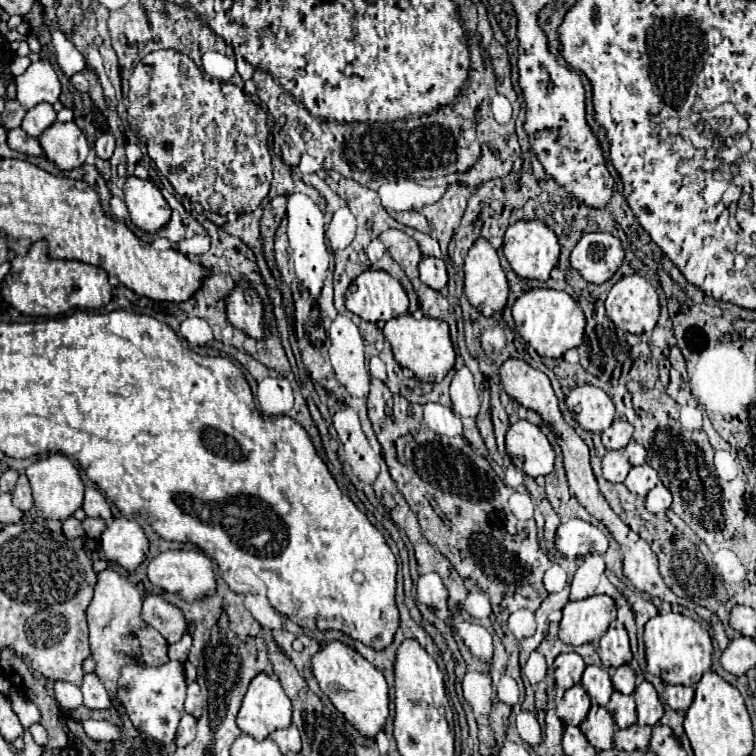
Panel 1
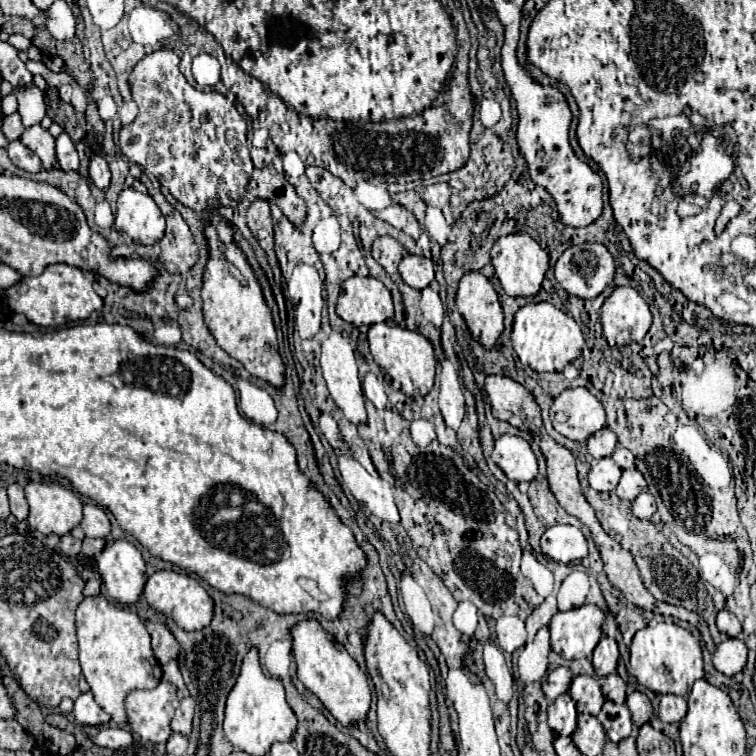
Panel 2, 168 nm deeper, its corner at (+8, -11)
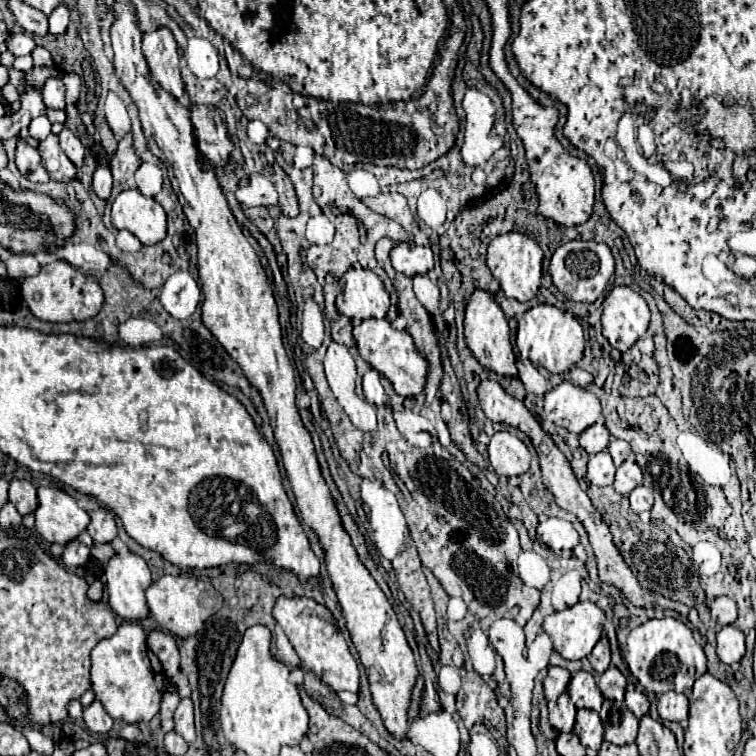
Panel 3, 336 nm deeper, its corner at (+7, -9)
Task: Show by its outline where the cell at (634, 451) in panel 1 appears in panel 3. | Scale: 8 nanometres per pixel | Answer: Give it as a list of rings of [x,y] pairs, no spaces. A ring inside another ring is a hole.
[[[611,438],[611,444],[609,444],[607,450],[609,450],[615,466],[621,466],[621,464],[627,460],[627,456],[631,454],[629,444],[627,444],[625,440],[619,440],[619,438]]]

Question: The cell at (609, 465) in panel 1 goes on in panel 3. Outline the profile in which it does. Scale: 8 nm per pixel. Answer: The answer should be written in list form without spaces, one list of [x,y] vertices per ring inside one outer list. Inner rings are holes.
[[[607,450],[599,454],[591,454],[587,464],[587,480],[595,486],[611,486],[615,478],[615,470],[617,468]]]

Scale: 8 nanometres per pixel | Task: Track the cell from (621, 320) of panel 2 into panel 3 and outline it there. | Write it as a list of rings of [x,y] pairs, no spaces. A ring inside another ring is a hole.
[[[615,286],[602,307],[602,333],[613,348],[625,352],[647,332],[649,306],[629,286]]]

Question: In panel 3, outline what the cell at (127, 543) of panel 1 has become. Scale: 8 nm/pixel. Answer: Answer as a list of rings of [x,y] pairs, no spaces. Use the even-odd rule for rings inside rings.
[[[115,554],[105,568],[109,604],[125,620],[143,620],[149,614],[145,590],[151,584],[147,562],[137,554]]]

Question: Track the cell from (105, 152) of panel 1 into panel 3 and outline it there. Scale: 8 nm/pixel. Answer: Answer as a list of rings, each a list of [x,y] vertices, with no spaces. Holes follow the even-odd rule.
[[[97,166],[95,174],[93,174],[91,188],[103,200],[107,200],[111,196],[111,170],[107,166]]]

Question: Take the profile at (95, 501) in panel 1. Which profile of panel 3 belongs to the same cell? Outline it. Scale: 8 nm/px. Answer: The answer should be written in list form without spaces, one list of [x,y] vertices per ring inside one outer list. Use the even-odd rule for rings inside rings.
[[[97,508],[91,512],[91,522],[87,526],[93,542],[111,542],[117,536],[117,524],[109,510]]]

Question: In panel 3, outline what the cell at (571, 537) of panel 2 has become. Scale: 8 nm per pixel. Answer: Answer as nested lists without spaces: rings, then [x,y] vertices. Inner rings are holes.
[[[545,518],[537,526],[537,536],[543,544],[547,544],[555,554],[563,550],[573,550],[579,544],[579,534],[571,522],[561,518]]]

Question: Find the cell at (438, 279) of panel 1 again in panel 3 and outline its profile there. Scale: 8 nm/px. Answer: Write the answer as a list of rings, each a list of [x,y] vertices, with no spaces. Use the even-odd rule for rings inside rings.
[[[401,242],[391,250],[391,264],[397,272],[413,278],[417,274],[427,274],[433,270],[433,252],[431,248],[423,248],[417,244]]]

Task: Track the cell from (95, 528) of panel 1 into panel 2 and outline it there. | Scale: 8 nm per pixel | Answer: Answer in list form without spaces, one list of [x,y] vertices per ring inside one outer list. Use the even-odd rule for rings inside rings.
[[[84,538],[82,552],[86,556],[96,556],[96,554],[100,554],[104,550],[104,546],[106,546],[106,540],[104,538]]]

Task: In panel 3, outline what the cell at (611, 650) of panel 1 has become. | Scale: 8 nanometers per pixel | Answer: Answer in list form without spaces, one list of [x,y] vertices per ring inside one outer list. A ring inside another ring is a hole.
[[[605,634],[601,636],[601,640],[593,648],[593,652],[589,654],[589,662],[597,674],[603,674],[611,666],[611,650],[609,650],[609,640]]]

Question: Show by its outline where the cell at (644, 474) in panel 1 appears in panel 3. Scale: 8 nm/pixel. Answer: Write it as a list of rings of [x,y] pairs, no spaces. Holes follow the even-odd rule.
[[[631,454],[631,456],[617,468],[613,488],[615,488],[619,494],[629,494],[629,492],[633,492],[633,490],[641,484],[641,480],[643,480],[641,468],[637,466],[635,456]]]

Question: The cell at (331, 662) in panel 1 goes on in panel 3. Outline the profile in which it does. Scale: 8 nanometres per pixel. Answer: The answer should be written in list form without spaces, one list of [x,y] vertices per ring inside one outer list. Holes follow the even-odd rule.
[[[281,596],[273,608],[273,618],[287,634],[289,642],[293,644],[301,666],[309,672],[313,672],[325,686],[329,686],[333,692],[359,692],[359,668],[357,660],[349,652],[349,646],[339,632],[333,614],[317,604],[311,598],[285,598]]]

